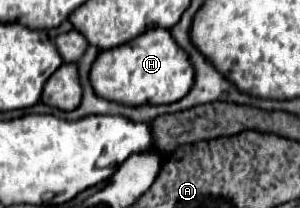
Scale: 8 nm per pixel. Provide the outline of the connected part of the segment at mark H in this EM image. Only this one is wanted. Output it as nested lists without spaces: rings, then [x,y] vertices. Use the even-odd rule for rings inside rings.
[[[147,30],[147,34],[141,34],[123,46],[101,50],[91,66],[89,78],[95,94],[111,102],[127,106],[171,104],[191,90],[193,66],[167,30]]]

